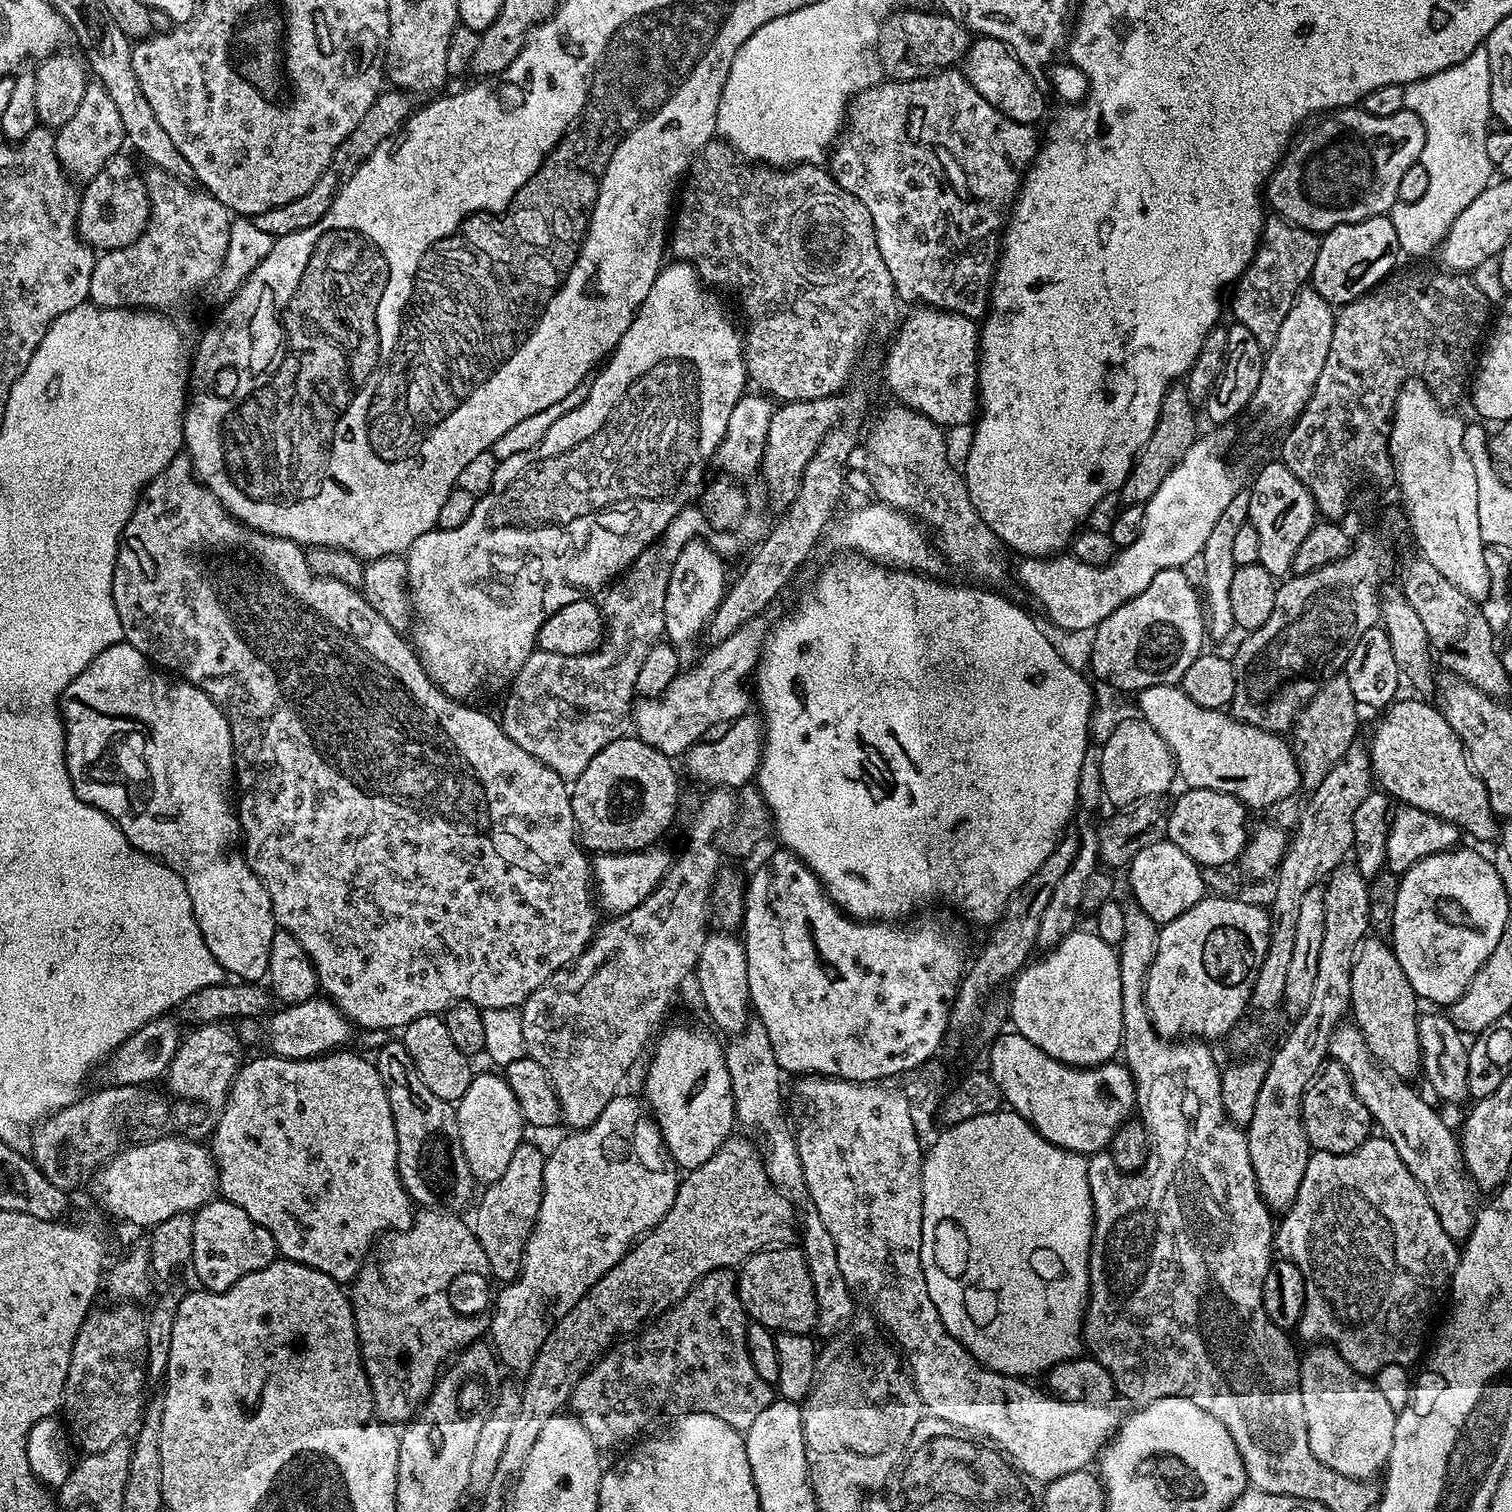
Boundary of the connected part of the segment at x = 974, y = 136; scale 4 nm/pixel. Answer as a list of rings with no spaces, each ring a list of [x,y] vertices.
[[[941,70],[921,80],[894,80],[873,84],[864,92],[856,93],[846,113],[846,127],[842,135],[835,141],[830,152],[830,175],[837,184],[847,192],[854,194],[862,206],[870,214],[870,222],[874,226],[874,234],[878,242],[878,250],[882,254],[882,262],[886,262],[886,270],[890,270],[890,278],[896,287],[896,295],[901,301],[916,300],[917,305],[930,308],[942,308],[945,312],[956,312],[959,316],[980,318],[990,307],[990,281],[996,274],[996,262],[1000,258],[1002,233],[1006,227],[1006,213],[1016,203],[1016,194],[1024,183],[1024,174],[1029,164],[1036,159],[1042,147],[1041,137],[1036,137],[1037,129],[1027,124],[1019,124],[1006,118],[970,82],[960,70]]]

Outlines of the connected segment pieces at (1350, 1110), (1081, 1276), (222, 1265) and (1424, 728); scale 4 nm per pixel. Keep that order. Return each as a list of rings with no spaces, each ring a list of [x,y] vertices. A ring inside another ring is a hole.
[[[1327,1061],[1319,1075],[1308,1085],[1300,1107],[1303,1130],[1309,1145],[1317,1152],[1346,1154],[1357,1148],[1371,1137],[1374,1121],[1366,1106],[1357,1097],[1350,1082],[1348,1071],[1336,1061]]]
[[[1001,1110],[982,1114],[978,1118],[970,1118],[966,1122],[958,1122],[943,1129],[945,1132],[932,1144],[932,1149],[927,1149],[922,1160],[922,1246],[920,1247],[920,1261],[922,1262],[922,1274],[926,1274],[926,1290],[930,1290],[930,1302],[938,1310],[946,1330],[952,1337],[963,1344],[981,1365],[991,1368],[993,1372],[1004,1372],[1008,1376],[1018,1376],[1021,1378],[1032,1378],[1035,1372],[1047,1373],[1049,1368],[1055,1364],[1061,1364],[1063,1360],[1071,1360],[1077,1355],[1076,1351],[1082,1348],[1082,1325],[1084,1322],[1084,1310],[1088,1302],[1088,1252],[1092,1249],[1092,1199],[1090,1198],[1090,1182],[1088,1181],[1088,1161],[1081,1153],[1068,1152],[1064,1148],[1054,1146],[1051,1142],[1039,1136],[1030,1124],[1020,1117],[1017,1112],[1011,1110]]]
[[[213,1198],[197,1208],[194,1222],[194,1242],[192,1243],[191,1271],[196,1271],[200,1279],[199,1287],[209,1292],[225,1292],[241,1278],[251,1272],[270,1266],[277,1259],[278,1249],[270,1230],[258,1226],[246,1210],[234,1206],[229,1200]]]
[[[1400,698],[1381,716],[1384,717],[1377,722],[1372,741],[1366,744],[1375,783],[1393,801],[1400,800],[1396,802],[1401,805],[1409,804],[1434,814],[1439,820],[1449,820],[1461,833],[1469,832],[1476,840],[1495,841],[1498,817],[1490,806],[1486,786],[1482,786],[1468,765],[1462,742],[1439,707],[1424,700]]]

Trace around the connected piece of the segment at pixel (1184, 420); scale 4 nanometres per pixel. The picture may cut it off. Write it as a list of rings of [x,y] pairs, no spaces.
[[[1177,382],[1166,390],[1166,394],[1162,398],[1162,406],[1158,410],[1158,422],[1154,422],[1154,430],[1150,434],[1146,446],[1142,446],[1142,450],[1137,454],[1130,474],[1119,490],[1118,499],[1120,499],[1121,505],[1145,505],[1150,498],[1154,498],[1154,494],[1158,494],[1158,486],[1162,486],[1162,482],[1166,482],[1166,474],[1170,474],[1170,470],[1174,470],[1174,466],[1178,466],[1178,462],[1184,457],[1186,450],[1190,450],[1190,446],[1194,446],[1194,442],[1198,438],[1196,412],[1198,412],[1198,406],[1190,398],[1187,387],[1183,383]]]

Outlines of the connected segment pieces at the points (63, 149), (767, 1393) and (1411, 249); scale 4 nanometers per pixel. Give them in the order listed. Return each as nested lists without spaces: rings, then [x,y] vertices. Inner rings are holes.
[[[99,82],[89,83],[78,110],[55,133],[58,162],[65,172],[76,182],[87,182],[98,174],[110,162],[112,156],[125,147],[126,141],[122,130],[122,117],[118,115],[118,106],[110,99],[110,94]]]
[[[720,1268],[716,1272],[706,1273],[673,1308],[669,1308],[667,1312],[663,1312],[663,1314],[655,1317],[647,1326],[639,1329],[638,1335],[635,1338],[625,1339],[621,1344],[624,1345],[620,1349],[617,1347],[615,1350],[605,1351],[604,1355],[588,1369],[588,1372],[578,1382],[578,1386],[574,1386],[570,1401],[571,1411],[580,1420],[582,1426],[586,1428],[586,1434],[590,1434],[590,1438],[594,1438],[596,1447],[601,1450],[620,1448],[623,1444],[628,1443],[628,1445],[631,1445],[633,1442],[639,1441],[642,1434],[649,1431],[647,1428],[655,1420],[664,1420],[667,1416],[679,1418],[691,1412],[714,1414],[714,1418],[722,1418],[722,1422],[726,1422],[726,1426],[730,1426],[736,1432],[743,1434],[748,1431],[750,1426],[754,1426],[754,1421],[758,1418],[758,1414],[762,1414],[762,1410],[766,1410],[766,1406],[770,1406],[773,1402],[773,1385],[767,1384],[762,1378],[758,1378],[758,1370],[754,1370],[754,1366],[750,1362],[750,1354],[748,1353],[748,1324],[746,1323],[744,1307],[740,1304],[738,1276],[735,1271]]]
[[[1487,47],[1476,48],[1474,54],[1470,54],[1462,62],[1407,85],[1404,89],[1404,108],[1418,114],[1426,130],[1426,142],[1419,162],[1426,168],[1429,186],[1426,194],[1419,200],[1409,204],[1393,204],[1390,219],[1394,222],[1394,231],[1398,234],[1401,253],[1405,257],[1424,256],[1427,252],[1435,253],[1439,249],[1448,236],[1454,218],[1458,218],[1458,214],[1462,214],[1462,210],[1466,210],[1466,206],[1470,206],[1470,202],[1474,202],[1474,198],[1482,194],[1482,190],[1488,187],[1494,176],[1494,160],[1493,157],[1488,157],[1488,120],[1493,119],[1493,114]]]

